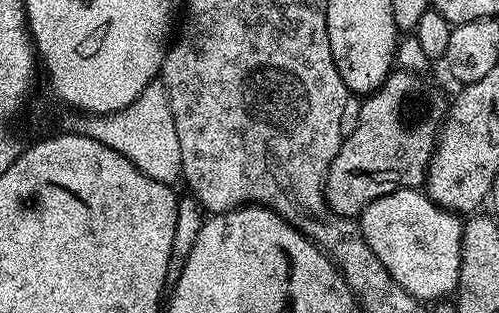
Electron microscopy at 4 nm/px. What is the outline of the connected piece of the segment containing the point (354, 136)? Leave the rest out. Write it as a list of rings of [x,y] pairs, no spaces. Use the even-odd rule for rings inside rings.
[[[392,70],[387,80],[373,94],[366,96],[360,105],[360,120],[354,130],[339,146],[337,157],[329,165],[323,196],[327,205],[339,215],[358,217],[377,197],[391,195],[402,187],[419,189],[426,184],[427,167],[435,152],[435,145],[449,106],[448,100],[430,83],[430,78],[408,71]]]

